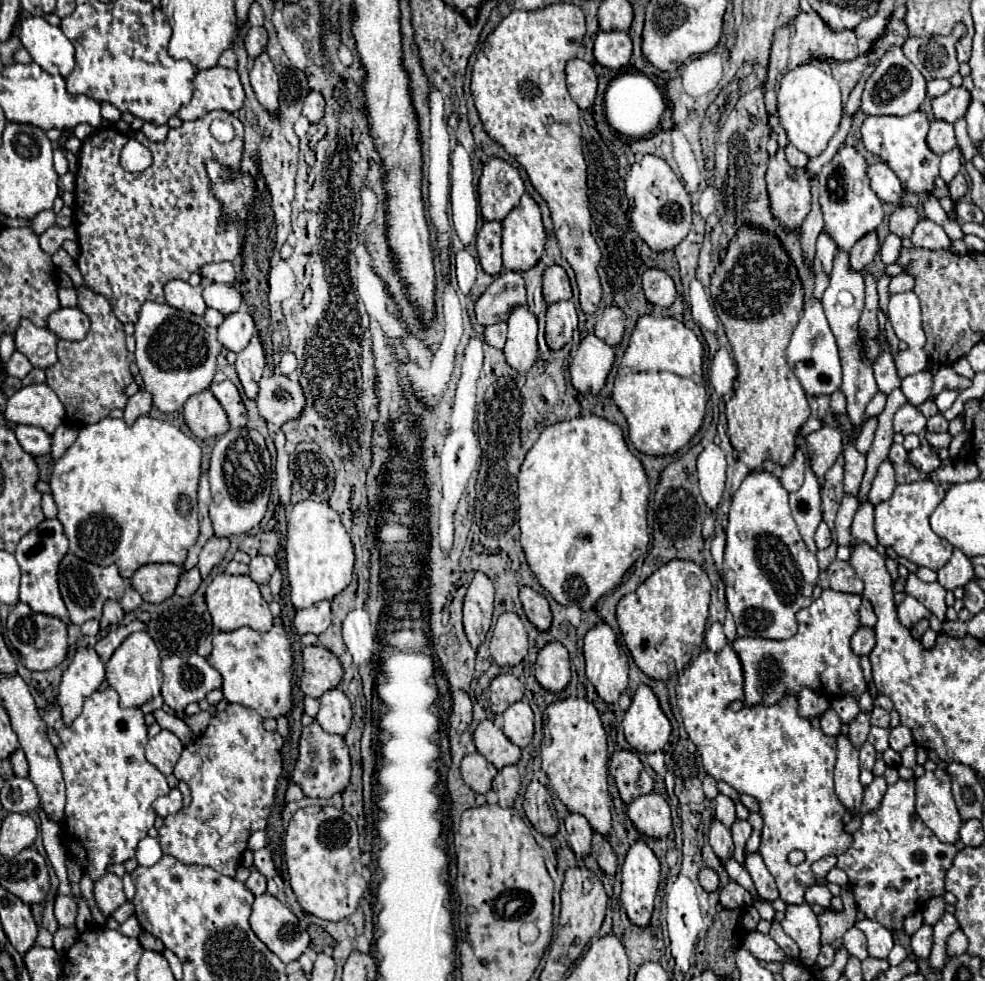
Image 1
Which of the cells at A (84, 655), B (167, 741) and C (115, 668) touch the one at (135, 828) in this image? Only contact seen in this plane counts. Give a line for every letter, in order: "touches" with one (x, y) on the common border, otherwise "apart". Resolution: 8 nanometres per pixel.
A: touches (77, 716)
B: touches (152, 763)
C: touches (119, 702)

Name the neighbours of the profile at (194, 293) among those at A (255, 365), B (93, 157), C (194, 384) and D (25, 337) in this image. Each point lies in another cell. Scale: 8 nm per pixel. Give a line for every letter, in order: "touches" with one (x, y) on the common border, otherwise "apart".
A: apart
B: touches (167, 282)
C: touches (183, 310)
D: apart

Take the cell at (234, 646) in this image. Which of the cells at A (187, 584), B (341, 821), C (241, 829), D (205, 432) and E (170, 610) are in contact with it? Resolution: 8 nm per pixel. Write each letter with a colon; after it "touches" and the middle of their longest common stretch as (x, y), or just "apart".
A: apart
B: apart
C: touches (248, 707)
D: apart
E: touches (212, 644)

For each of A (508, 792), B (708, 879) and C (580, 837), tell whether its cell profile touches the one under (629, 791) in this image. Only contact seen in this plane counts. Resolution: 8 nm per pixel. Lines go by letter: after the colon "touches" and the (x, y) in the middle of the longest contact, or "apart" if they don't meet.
A: apart
B: apart
C: apart

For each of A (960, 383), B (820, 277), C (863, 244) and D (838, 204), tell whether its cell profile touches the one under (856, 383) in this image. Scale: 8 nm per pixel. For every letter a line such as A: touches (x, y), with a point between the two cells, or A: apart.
A: apart
B: touches (827, 286)
C: touches (851, 264)
D: touches (843, 248)

